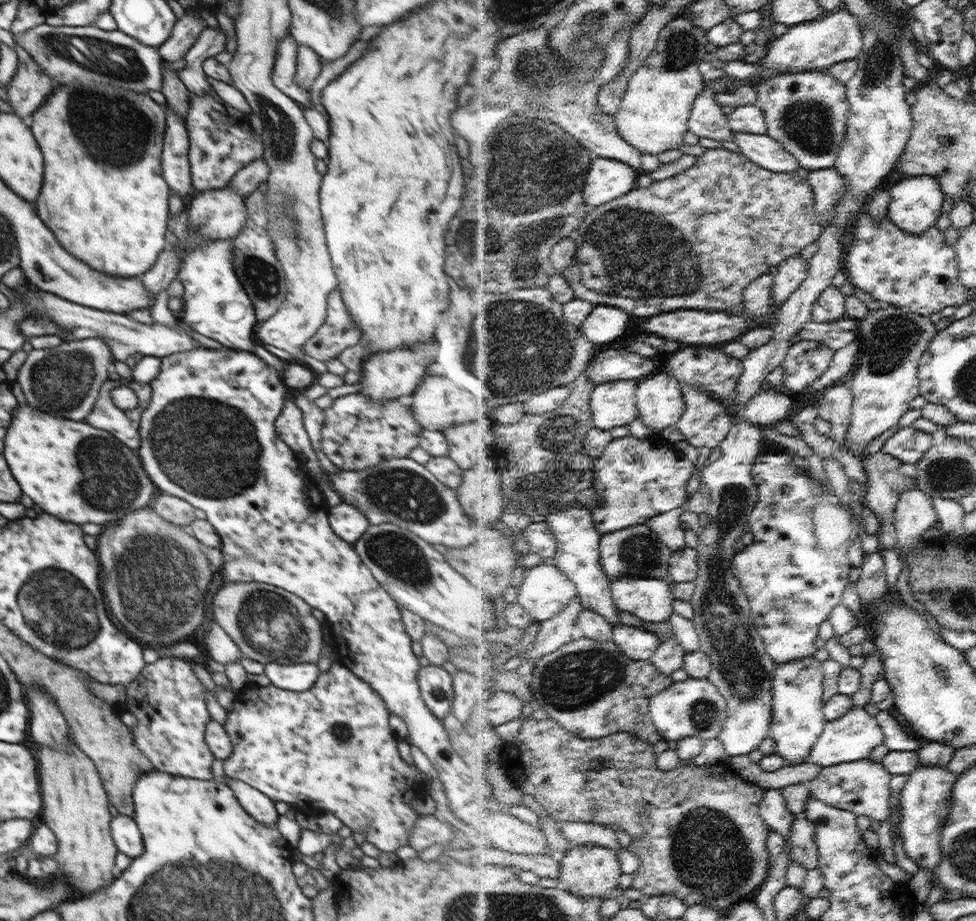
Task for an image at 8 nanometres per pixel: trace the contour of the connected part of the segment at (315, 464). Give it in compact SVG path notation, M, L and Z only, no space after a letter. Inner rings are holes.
M286 399L284 407L280 411L275 422L276 433L296 454L306 456L303 462L304 469L313 477L318 479L327 477L327 473L321 467L316 452L313 450L310 438L303 423L302 409L292 400Z

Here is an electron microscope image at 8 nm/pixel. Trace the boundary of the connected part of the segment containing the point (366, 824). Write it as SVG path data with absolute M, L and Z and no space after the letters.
M334 662L328 671L321 672L319 676L320 678L311 686L298 688L296 691L284 690L274 685L265 687L248 685L237 694L233 709L227 712L226 721L222 724L233 746L231 756L224 760L224 774L227 777L248 783L248 785L256 788L256 790L259 790L274 802L286 802L291 806L302 802L302 804L310 804L310 806L322 808L324 812L334 814L353 832L364 832L366 840L384 852L395 852L400 846L408 846L410 832L412 832L412 828L414 828L414 824L416 824L416 820L419 817L414 805L410 804L414 800L422 800L425 786L416 777L416 769L400 756L396 735L388 725L388 717L391 712L386 708L386 703L382 701L380 694L376 693L368 685L368 682L358 678L356 674L348 670L348 667Z

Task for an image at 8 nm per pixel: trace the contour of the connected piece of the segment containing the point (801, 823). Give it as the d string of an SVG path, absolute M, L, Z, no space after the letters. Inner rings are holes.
M798 816L792 828L792 862L800 861L808 869L820 868L819 844L817 841L818 827L807 816Z

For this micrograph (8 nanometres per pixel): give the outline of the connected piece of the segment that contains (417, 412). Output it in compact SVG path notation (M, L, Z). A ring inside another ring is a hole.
M426 375L421 383L414 389L412 395L412 415L420 423L422 430L436 426L440 431L454 424L468 422L472 419L479 419L484 416L491 417L490 408L488 408L488 397L486 401L480 401L480 397L474 397L472 389L466 390L465 387L458 386L458 378L450 381L448 377ZM480 404L486 404L486 408L480 408ZM458 406L466 406L466 412L458 412Z

